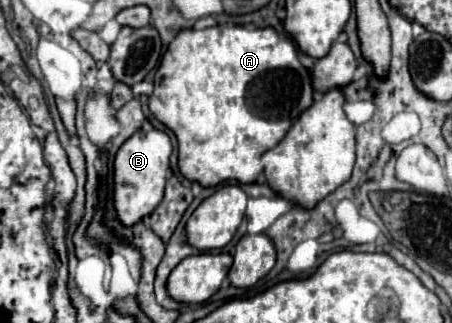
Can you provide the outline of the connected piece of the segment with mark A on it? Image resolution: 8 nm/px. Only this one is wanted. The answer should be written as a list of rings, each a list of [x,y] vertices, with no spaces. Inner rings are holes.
[[[211,26],[205,30],[181,30],[169,44],[155,72],[155,92],[149,110],[177,136],[179,172],[205,188],[227,180],[255,182],[263,172],[261,156],[273,148],[293,122],[313,104],[311,76],[297,58],[293,42],[281,40],[273,28]]]

